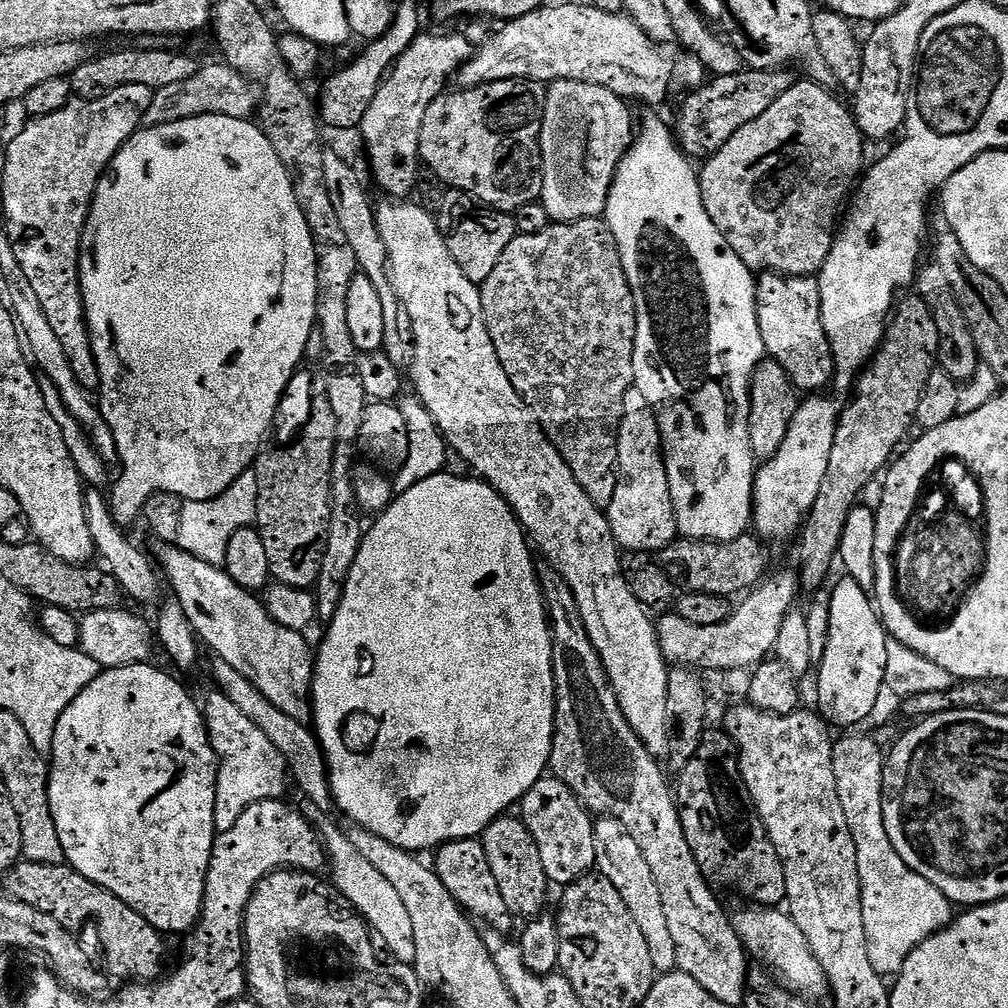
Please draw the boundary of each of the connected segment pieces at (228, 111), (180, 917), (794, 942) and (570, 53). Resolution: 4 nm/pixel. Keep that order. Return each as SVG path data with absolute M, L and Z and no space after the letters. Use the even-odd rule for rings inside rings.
M227 64L200 66L192 78L184 82L171 83L153 91L152 101L143 118L145 125L178 122L195 116L229 116L249 119L254 112L254 92L247 80ZM253 96L253 104L252 104ZM252 112L252 113L251 113Z
M152 662L143 664L131 664L130 666L122 666L121 668L106 668L101 671L98 678L94 678L94 682L90 682L90 686L86 686L86 690L82 690L82 694L78 694L78 698L74 698L74 702L70 702L70 706L66 706L66 710L62 714L62 718L58 718L56 723L56 733L52 742L52 750L50 753L50 771L48 774L48 790L49 790L49 806L50 814L54 818L54 824L57 826L58 837L61 838L62 850L64 851L64 859L78 874L82 874L86 878L90 878L90 882L94 882L98 886L102 886L106 890L110 890L110 894L114 894L118 898L122 898L122 902L126 902L126 906L130 906L130 910L138 910L138 914L142 914L142 918L146 918L146 922L150 922L150 926L154 926L160 933L168 934L168 932L181 932L187 934L196 927L200 919L200 910L204 901L204 886L206 884L206 874L210 866L210 858L212 857L212 847L217 838L216 823L214 822L214 810L216 809L216 755L212 749L211 742L208 741L208 727L204 724L204 713L201 705L192 701L192 696L171 676L168 672L163 672L160 668L155 668Z
M744 906L737 916L731 917L732 929L744 946L749 957L761 960L771 975L778 981L780 987L787 988L789 992L797 993L805 998L825 995L828 992L828 980L824 977L822 966L818 958L804 941L802 930L793 922L787 911L777 910L772 906Z
M591 4L547 5L528 15L507 21L494 36L490 37L472 57L455 73L461 89L476 88L478 85L494 81L518 80L538 84L549 84L555 80L590 82L610 89L612 93L627 100L642 100L650 104L660 104L671 89L697 89L705 83L704 67L696 58L684 53L677 45L654 41L624 14L612 15L598 10Z

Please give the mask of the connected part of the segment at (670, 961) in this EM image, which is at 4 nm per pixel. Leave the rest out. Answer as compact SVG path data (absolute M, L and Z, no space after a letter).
M600 818L595 821L592 829L592 850L596 854L595 867L599 875L609 880L622 894L638 930L642 930L642 938L650 948L650 958L653 969L661 973L673 971L676 968L676 951L674 940L670 938L670 930L666 926L666 914L662 910L662 898L658 894L658 886L638 850L638 844L625 828L616 820Z

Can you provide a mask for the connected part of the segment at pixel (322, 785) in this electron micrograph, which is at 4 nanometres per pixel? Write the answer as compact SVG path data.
M215 657L212 664L212 674L217 684L217 689L224 692L234 703L234 706L242 710L246 718L250 718L259 729L262 729L267 737L278 746L282 758L286 758L290 780L293 785L300 787L300 792L307 803L324 810L330 804L330 785L328 783L328 761L324 759L324 751L320 748L320 742L316 733L308 724L299 724L278 710L246 677L230 666L220 657Z

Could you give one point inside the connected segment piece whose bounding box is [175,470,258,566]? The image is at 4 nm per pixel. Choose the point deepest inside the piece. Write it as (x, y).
(207, 525)

